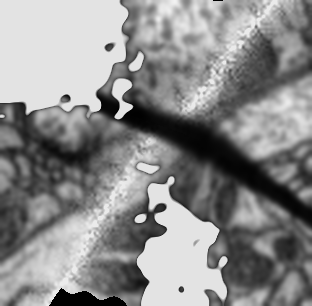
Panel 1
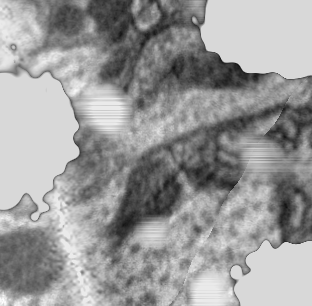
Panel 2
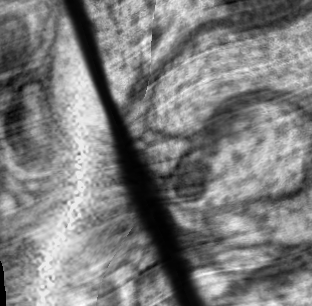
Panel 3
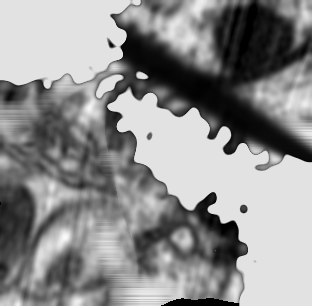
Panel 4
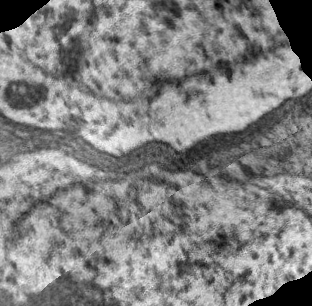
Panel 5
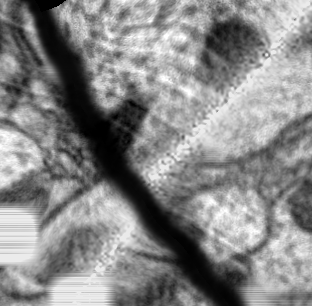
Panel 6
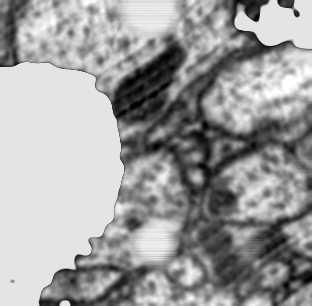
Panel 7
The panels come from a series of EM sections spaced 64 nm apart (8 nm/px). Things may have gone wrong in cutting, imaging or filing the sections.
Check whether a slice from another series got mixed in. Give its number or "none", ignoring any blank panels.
5

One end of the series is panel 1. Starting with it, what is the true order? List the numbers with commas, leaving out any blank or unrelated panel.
1, 2, 6, 7, 4, 3

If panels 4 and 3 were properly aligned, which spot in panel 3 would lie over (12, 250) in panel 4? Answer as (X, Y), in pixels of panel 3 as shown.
(22, 279)

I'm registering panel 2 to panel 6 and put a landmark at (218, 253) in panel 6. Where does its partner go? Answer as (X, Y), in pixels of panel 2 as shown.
(83, 56)

